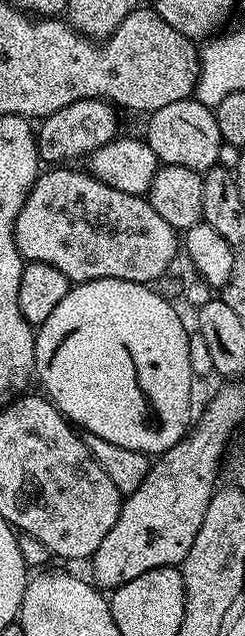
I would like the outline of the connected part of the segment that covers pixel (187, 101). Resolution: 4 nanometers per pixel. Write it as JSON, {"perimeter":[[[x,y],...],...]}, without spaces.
{"perimeter":[[[195,97],[174,100],[174,104],[166,104],[166,108],[158,108],[147,115],[148,147],[165,166],[181,166],[201,172],[218,163],[220,151],[220,133],[218,120],[213,107],[197,102]]]}

